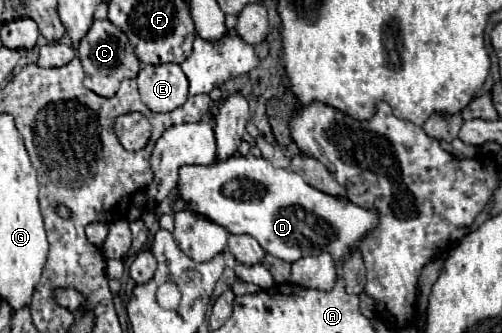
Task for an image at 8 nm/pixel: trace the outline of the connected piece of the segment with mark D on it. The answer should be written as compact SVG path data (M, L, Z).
M239 155L229 157L225 161L215 161L213 165L201 167L201 165L183 165L179 169L179 183L177 183L177 195L183 199L189 207L189 211L225 227L229 233L237 235L251 235L257 239L257 243L273 257L283 259L287 263L293 263L301 257L319 255L327 251L337 265L341 263L341 257L351 249L359 245L359 239L377 227L379 213L369 211L363 207L353 205L347 199L325 195L313 187L309 187L297 173L273 167L267 159L255 159L253 155Z

